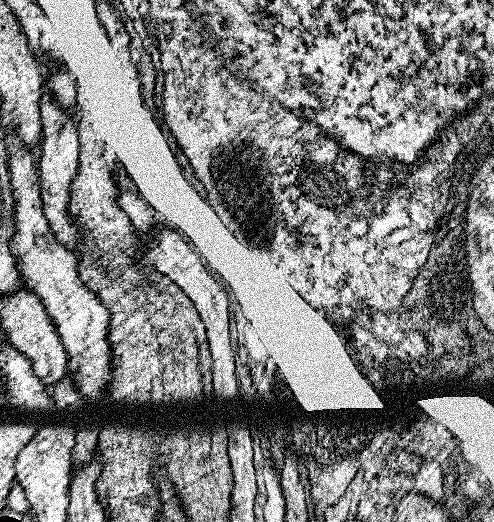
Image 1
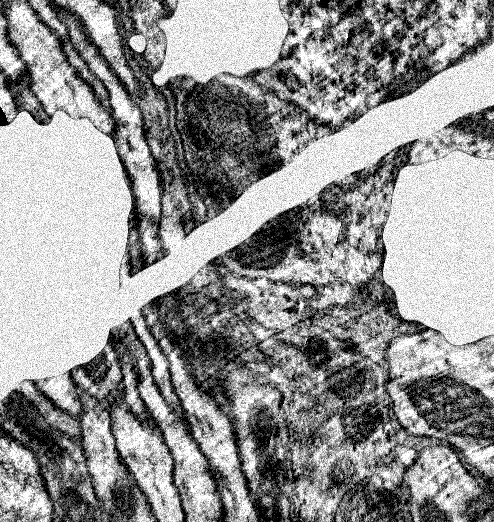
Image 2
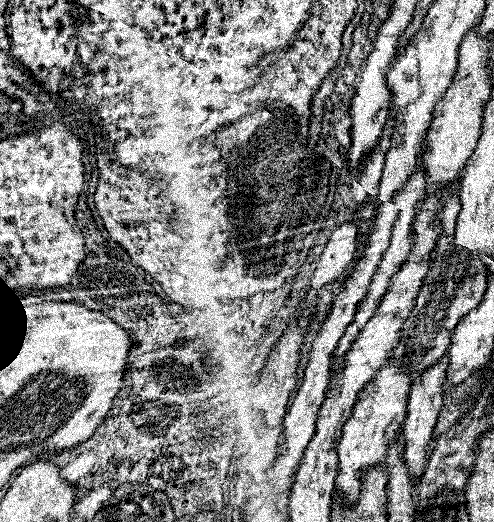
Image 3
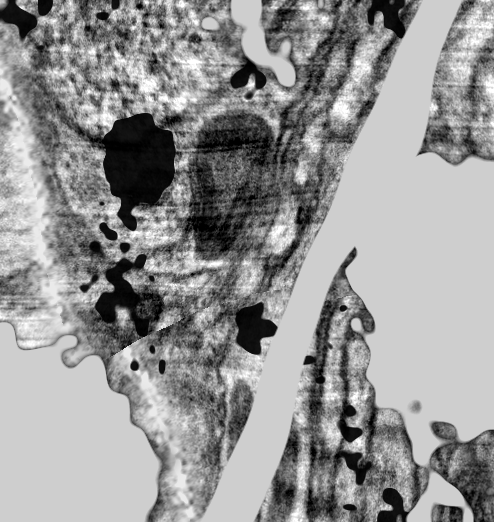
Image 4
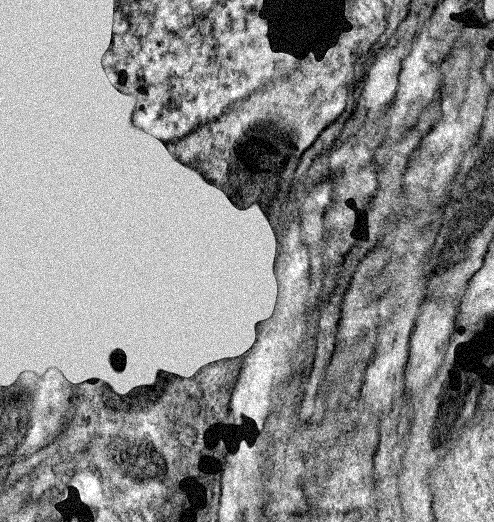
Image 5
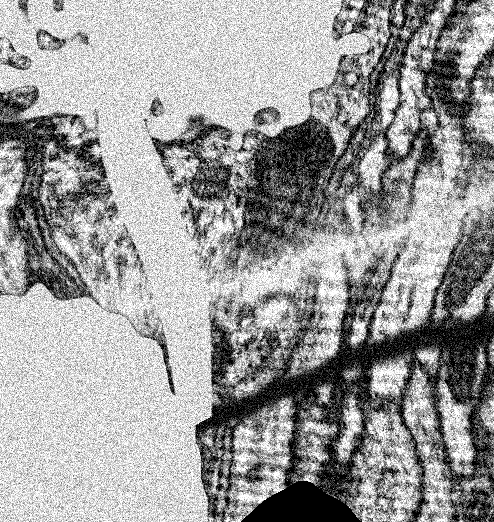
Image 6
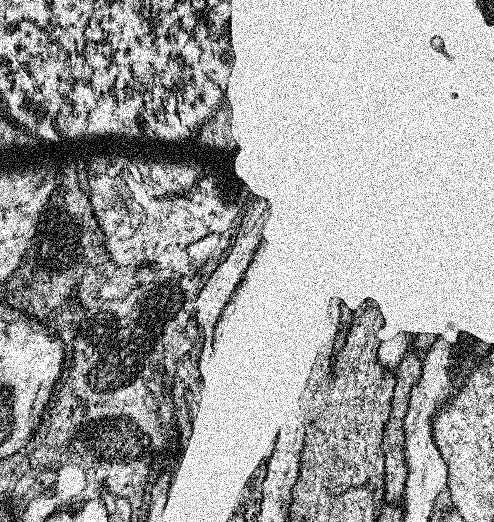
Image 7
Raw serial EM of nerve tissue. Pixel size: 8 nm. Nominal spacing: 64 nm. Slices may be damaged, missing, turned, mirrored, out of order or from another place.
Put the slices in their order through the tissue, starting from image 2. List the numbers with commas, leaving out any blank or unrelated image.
2, 3, 4, 6, 5, 7, 1

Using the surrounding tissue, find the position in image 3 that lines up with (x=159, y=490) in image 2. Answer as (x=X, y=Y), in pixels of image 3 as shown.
(x=354, y=481)

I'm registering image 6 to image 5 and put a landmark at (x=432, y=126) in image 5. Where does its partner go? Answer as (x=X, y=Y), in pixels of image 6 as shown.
(x=430, y=130)

